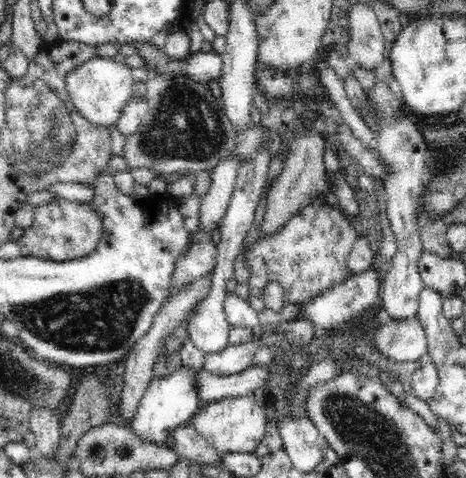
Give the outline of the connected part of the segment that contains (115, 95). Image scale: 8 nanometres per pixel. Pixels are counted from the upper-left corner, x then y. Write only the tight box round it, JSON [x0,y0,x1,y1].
[65,55,135,129]

